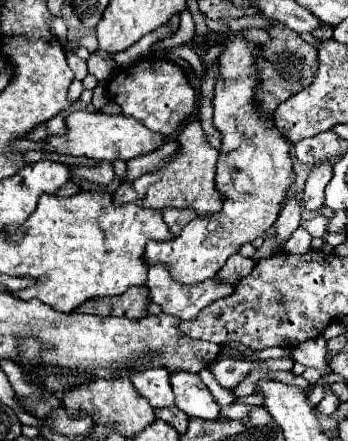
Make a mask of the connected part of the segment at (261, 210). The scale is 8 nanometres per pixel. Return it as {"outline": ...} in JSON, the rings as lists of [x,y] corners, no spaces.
{"outline":[[[234,35],[220,55],[220,77],[214,93],[214,123],[222,133],[222,149],[216,165],[216,187],[226,195],[222,211],[208,215],[208,219],[190,221],[182,233],[170,241],[150,241],[146,245],[146,261],[150,265],[170,265],[174,279],[184,285],[214,277],[224,267],[226,259],[238,253],[242,243],[262,237],[276,221],[286,193],[294,183],[290,147],[282,131],[268,127],[266,121],[256,115],[252,97],[252,87],[256,87],[254,51],[256,43],[248,43]]]}

